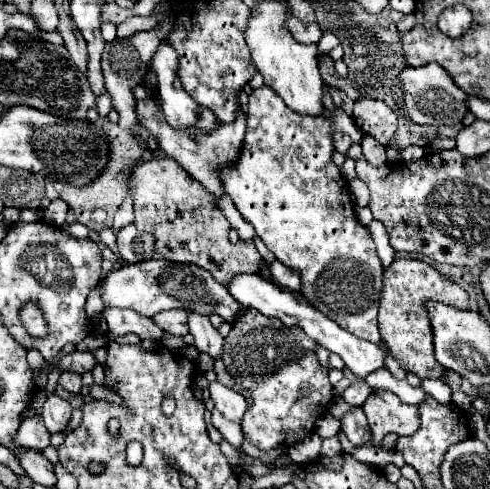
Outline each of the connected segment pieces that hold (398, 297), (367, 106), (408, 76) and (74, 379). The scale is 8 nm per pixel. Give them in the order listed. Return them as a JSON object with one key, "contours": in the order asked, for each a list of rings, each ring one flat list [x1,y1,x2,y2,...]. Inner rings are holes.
{"contours":[[[393,260,383,272,383,296,379,304,379,332,383,342,389,346,393,356,399,360,405,372,417,374,419,378,443,380,443,366,433,356,433,336,429,314,423,306,425,300,439,300,457,308,469,308,469,294,457,286,451,278,441,276,435,268,421,260]],[[361,98,355,102,353,108,355,124,365,132,377,138,383,146,389,144,391,136,397,130,397,118,395,112,383,104,383,100,377,98]],[[435,62,427,66,419,66,419,68,403,68,403,72,399,74,399,86,403,90,403,102,407,106,407,116,415,124,457,126,461,124,467,112,467,106,465,106,467,94,459,90,459,86,451,82,451,76]],[[63,372,61,378,59,378,59,384,69,390,71,394,79,394,81,388,83,388,83,382,81,382,81,376,75,374,75,372]]]}

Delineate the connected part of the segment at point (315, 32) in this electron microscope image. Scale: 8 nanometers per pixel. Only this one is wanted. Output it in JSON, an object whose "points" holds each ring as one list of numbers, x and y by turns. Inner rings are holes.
{"points":[[289,14,289,20,287,20,287,28,291,30,291,34,297,38,297,42,301,44,317,44,323,36,321,28,313,22,313,24,303,24,301,20,297,20,295,16]]}

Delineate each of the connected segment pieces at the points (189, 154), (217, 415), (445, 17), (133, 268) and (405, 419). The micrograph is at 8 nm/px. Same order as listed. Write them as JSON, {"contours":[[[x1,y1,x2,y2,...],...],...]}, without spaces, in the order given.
{"contours":[[[149,98,149,100,139,100,137,102,137,118,149,132,153,132,157,136,159,148,163,150,165,156,171,156,173,160,177,160,211,194,225,196,223,182,219,182,217,174,219,174,219,166,231,166,231,162,235,162,239,150,243,148,243,134,245,134,245,116,243,116,243,112,237,114,235,122,219,124,219,128,215,132,195,132,193,128,179,132,179,130,173,130,163,120,159,104,153,98]],[[217,409,211,411,213,426,223,435,223,438,234,447,240,448,243,443,241,425,225,419]],[[464,6,449,7,439,16,439,30,451,38,459,38,472,22,470,11]],[[147,260,139,264,125,264,119,270,113,270,107,274,107,278,101,284,103,300,107,306,117,308,131,308,139,312,141,316,155,316,163,310,183,308,183,310,195,310,197,314,219,314,225,322,233,324,239,316,247,312,245,306,239,306,231,294,227,294,227,288,221,286,207,270,201,270,193,264,171,264,167,260]],[[385,390,373,392,369,396,369,400,363,404,363,412,369,420,371,442,375,442,375,446,381,446,383,438,391,432,395,432,395,434,413,434,419,428,419,408,401,402,393,392,385,392]]]}

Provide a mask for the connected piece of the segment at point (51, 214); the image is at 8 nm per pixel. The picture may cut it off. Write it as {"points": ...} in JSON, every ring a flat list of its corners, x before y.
{"points":[[61,198,51,200,51,204,43,210,43,214,45,214,45,222,55,224,55,226,63,226,65,220,67,220,67,210,69,210,69,206,67,206]]}

